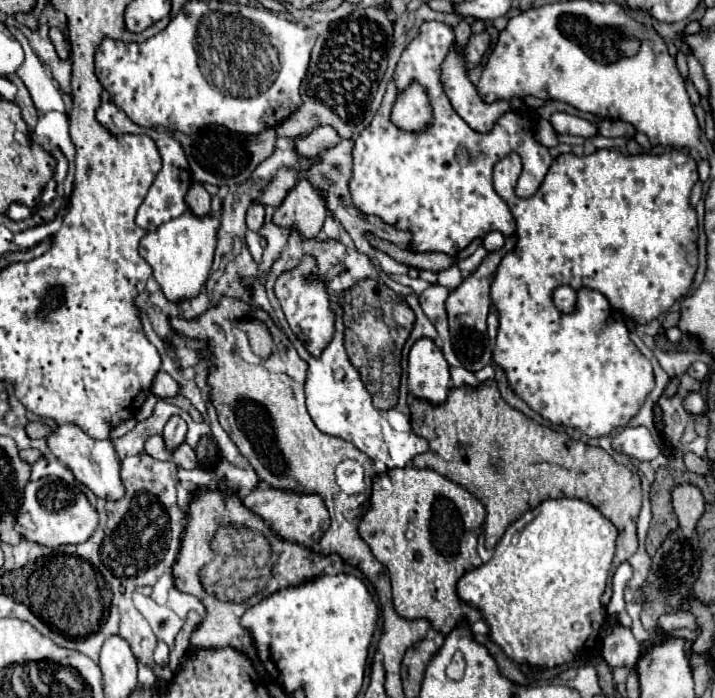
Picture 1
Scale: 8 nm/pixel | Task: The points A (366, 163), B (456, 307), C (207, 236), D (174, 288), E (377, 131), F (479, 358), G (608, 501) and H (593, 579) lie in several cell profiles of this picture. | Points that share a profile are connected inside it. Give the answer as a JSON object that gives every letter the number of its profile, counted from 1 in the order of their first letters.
{"A":1,"B":2,"C":3,"D":3,"E":1,"F":2,"G":4,"H":5}

